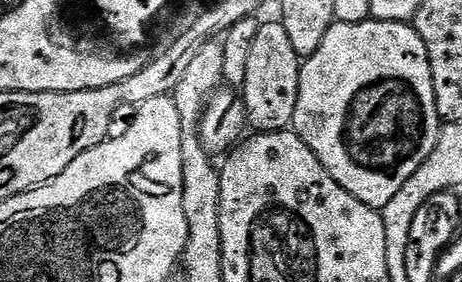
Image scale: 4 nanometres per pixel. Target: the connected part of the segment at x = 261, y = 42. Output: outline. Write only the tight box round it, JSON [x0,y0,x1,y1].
[240,20,302,133]

